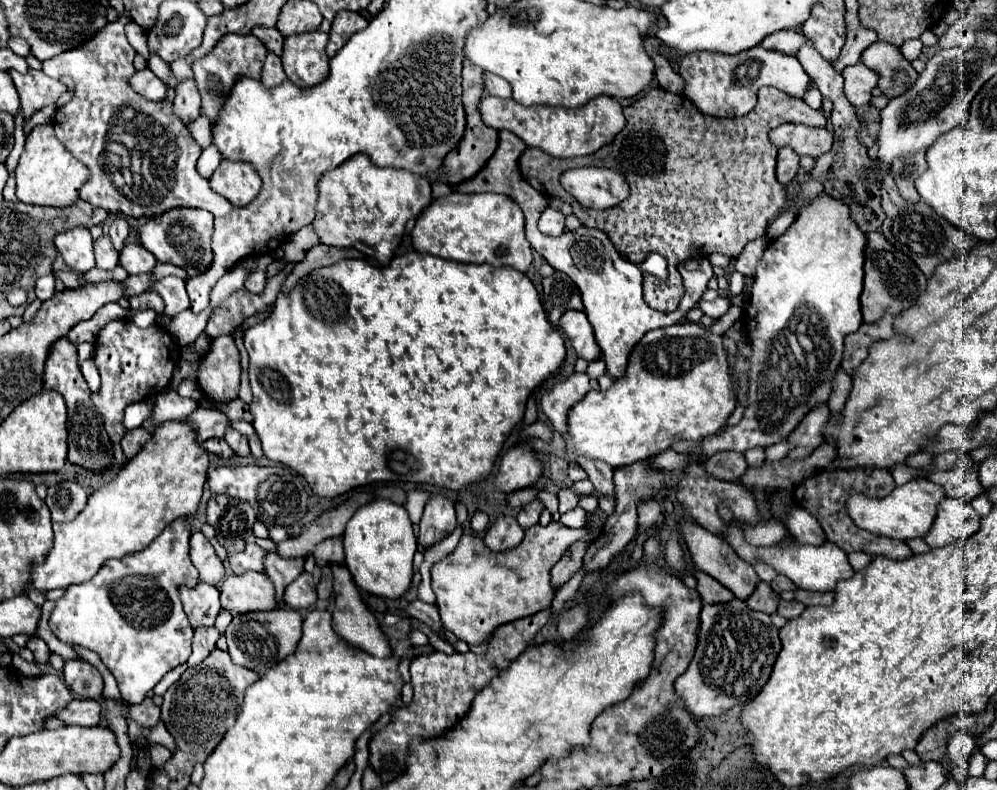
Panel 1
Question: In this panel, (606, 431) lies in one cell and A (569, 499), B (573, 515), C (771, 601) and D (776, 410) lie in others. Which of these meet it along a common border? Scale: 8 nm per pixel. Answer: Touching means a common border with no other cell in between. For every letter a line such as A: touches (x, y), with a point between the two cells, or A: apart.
A: apart
B: apart
C: apart
D: touches (710, 434)

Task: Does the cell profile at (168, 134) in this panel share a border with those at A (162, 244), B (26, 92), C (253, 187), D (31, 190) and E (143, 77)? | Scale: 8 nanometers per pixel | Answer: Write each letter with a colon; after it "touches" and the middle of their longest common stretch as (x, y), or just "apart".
A: touches (184, 207)
B: touches (50, 76)
C: touches (219, 195)
D: touches (74, 157)
E: touches (139, 93)

